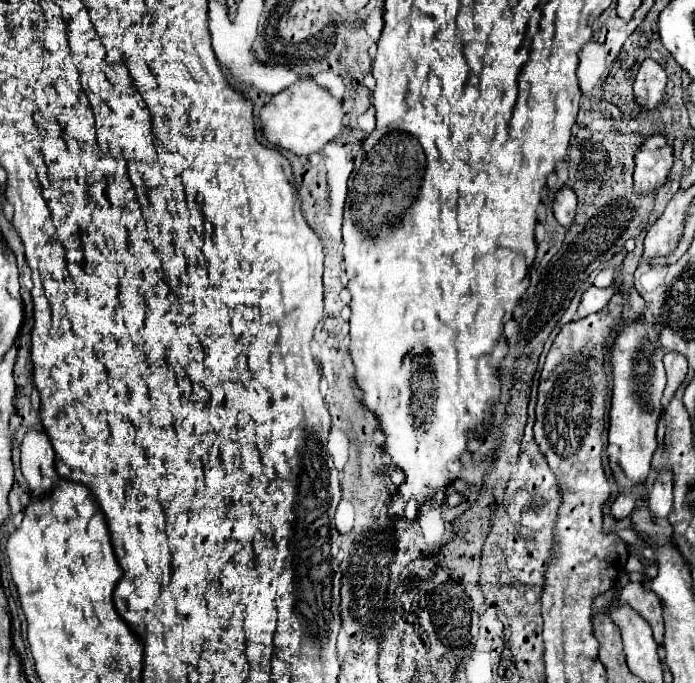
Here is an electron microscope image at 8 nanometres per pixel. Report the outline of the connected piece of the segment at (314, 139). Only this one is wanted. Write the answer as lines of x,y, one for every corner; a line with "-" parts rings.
299,77
291,87
273,95
271,101
261,109
261,129
263,135
283,149
293,151
295,155
311,155
321,151
331,135
343,133
345,125
343,101
333,97
325,87
315,83
311,77

